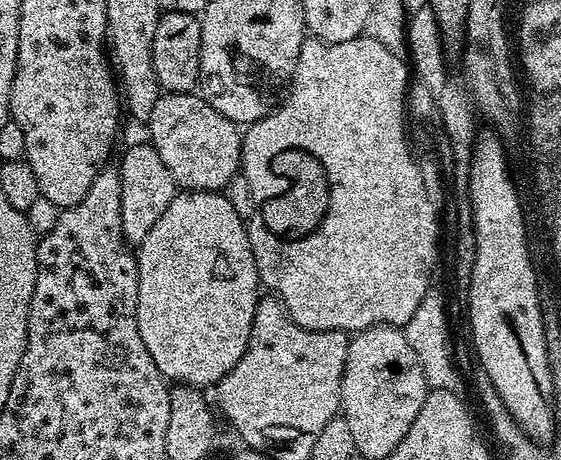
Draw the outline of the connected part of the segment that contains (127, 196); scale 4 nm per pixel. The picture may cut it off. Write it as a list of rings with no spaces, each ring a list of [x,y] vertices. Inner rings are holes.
[[[148,141],[137,143],[126,149],[119,162],[121,173],[121,192],[119,193],[119,211],[123,217],[123,233],[131,245],[139,245],[147,233],[151,233],[151,225],[163,217],[163,209],[171,205],[171,201],[179,194],[177,182],[171,177],[167,165],[159,153]]]

